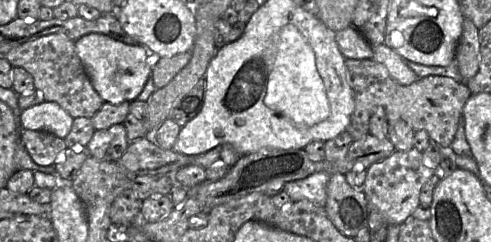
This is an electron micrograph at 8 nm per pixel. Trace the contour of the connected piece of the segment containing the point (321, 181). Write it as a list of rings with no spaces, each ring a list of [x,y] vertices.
[[[317,172],[304,179],[287,182],[283,190],[292,201],[308,200],[318,206],[325,207],[330,176],[324,172]]]

